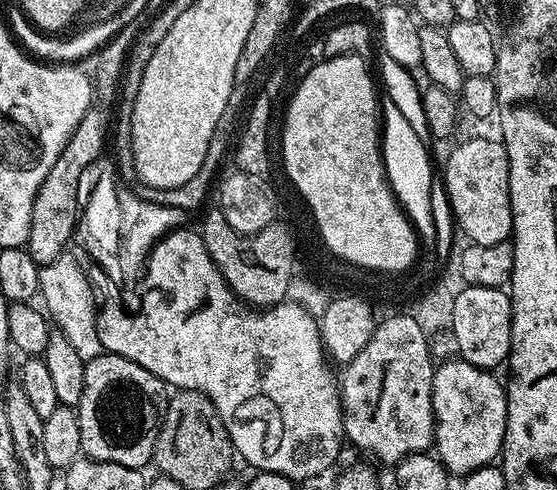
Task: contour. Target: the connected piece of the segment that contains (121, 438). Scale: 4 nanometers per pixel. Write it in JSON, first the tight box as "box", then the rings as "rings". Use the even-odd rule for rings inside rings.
{"box":[77,351,165,470],"rings":[[[104,351],[85,363],[85,386],[81,390],[81,398],[77,405],[79,425],[81,426],[82,455],[88,460],[111,462],[121,466],[129,466],[140,470],[146,469],[146,464],[152,463],[155,443],[161,421],[161,402],[165,385],[157,374],[145,370],[137,362],[116,352]]]}

